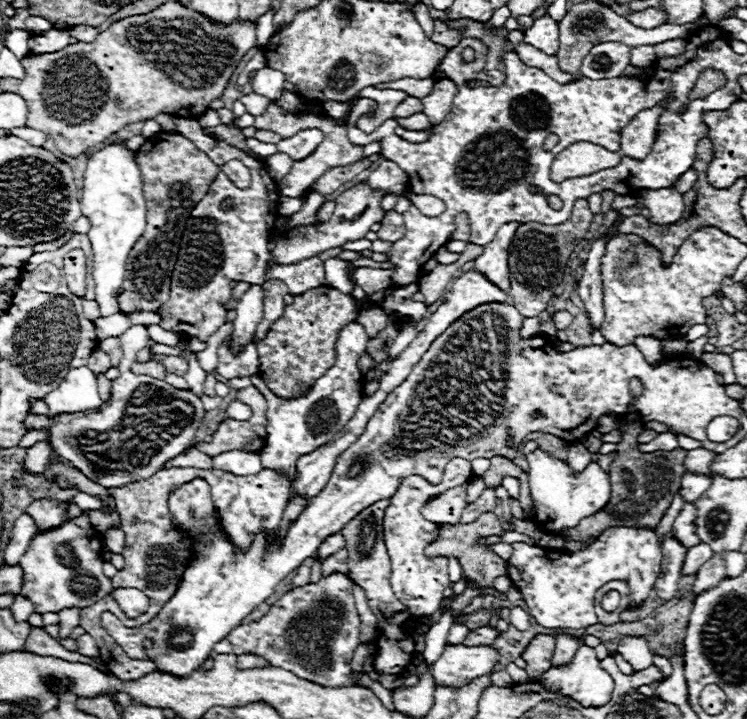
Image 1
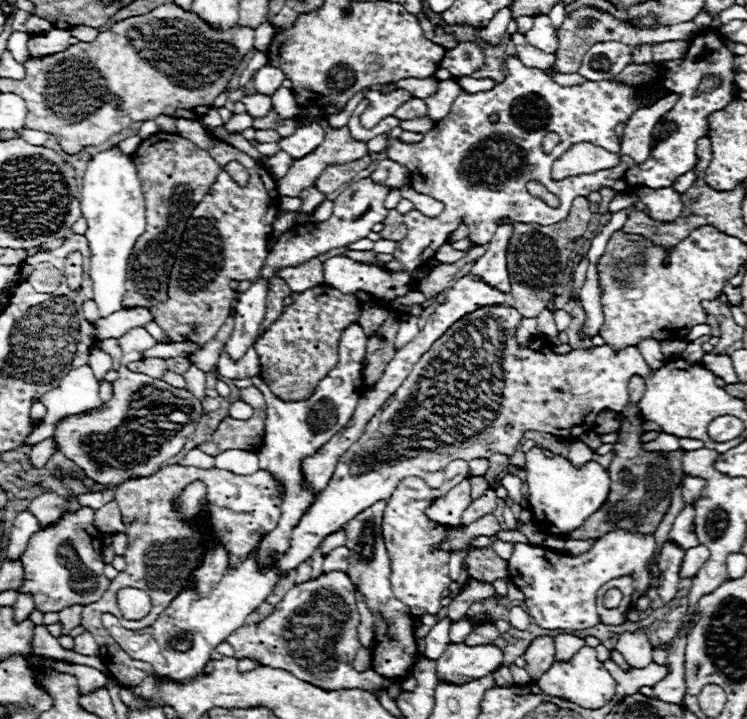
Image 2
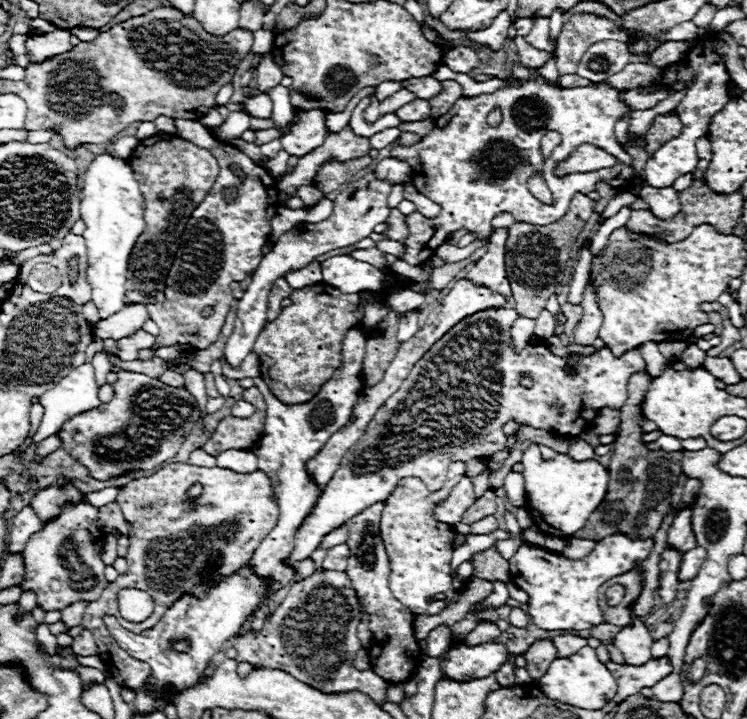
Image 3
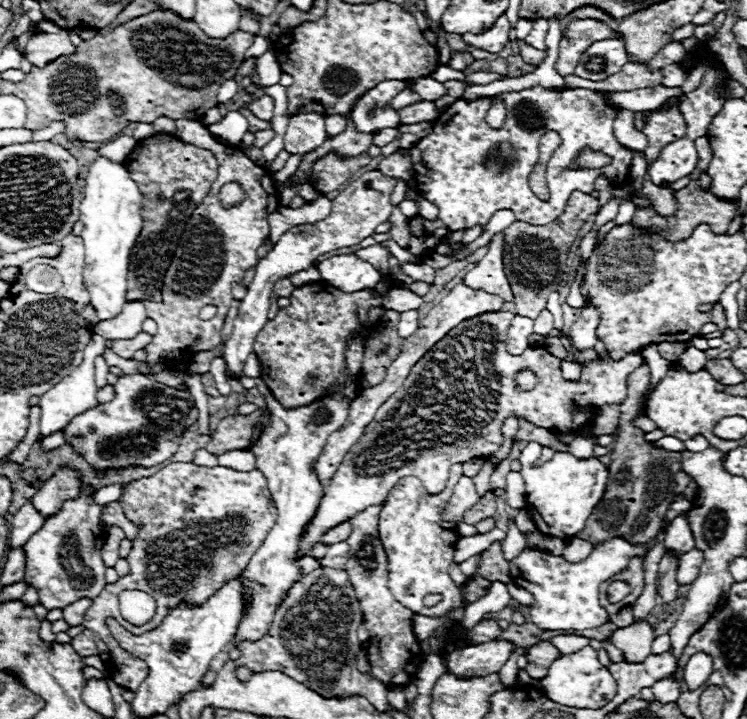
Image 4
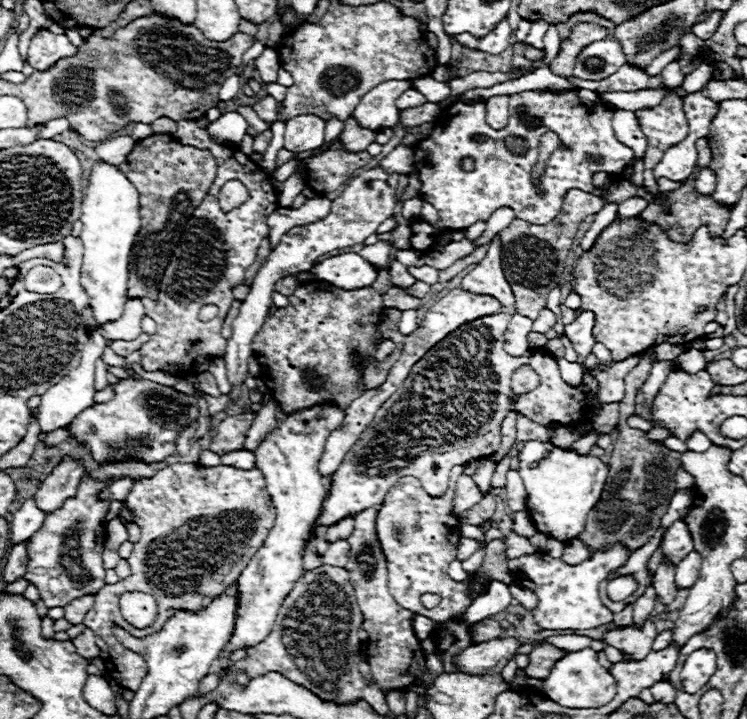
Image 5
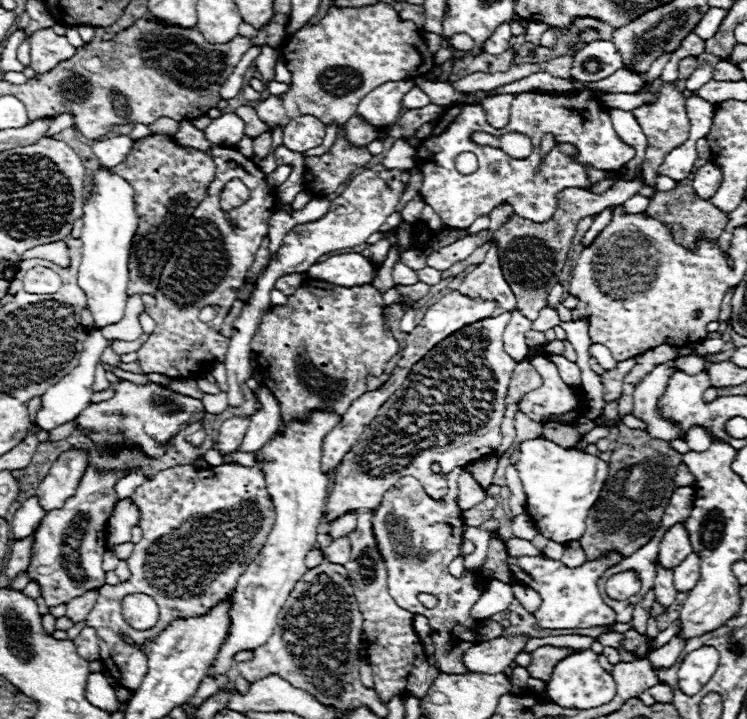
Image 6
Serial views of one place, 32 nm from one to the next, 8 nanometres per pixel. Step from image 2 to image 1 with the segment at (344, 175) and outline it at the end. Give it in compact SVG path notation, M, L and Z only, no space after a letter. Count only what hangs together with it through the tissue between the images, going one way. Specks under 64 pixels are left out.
M362 158L358 160L356 164L350 164L350 166L340 166L340 168L330 168L328 172L324 172L314 184L312 184L312 190L320 192L320 194L332 194L334 190L338 190L342 184L350 182L356 174L360 174L362 170L366 170L370 166L370 158Z

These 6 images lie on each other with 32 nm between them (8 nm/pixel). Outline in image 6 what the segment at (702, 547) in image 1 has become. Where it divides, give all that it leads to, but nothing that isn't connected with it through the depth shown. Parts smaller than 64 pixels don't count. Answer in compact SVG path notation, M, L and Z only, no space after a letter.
M690 554L680 566L674 568L674 584L676 592L688 592L698 582L698 570L700 570L700 558L696 554Z

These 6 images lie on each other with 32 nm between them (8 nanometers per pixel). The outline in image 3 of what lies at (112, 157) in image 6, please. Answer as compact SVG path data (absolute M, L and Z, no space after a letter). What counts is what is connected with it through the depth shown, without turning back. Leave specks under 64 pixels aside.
M124 136L124 138L118 138L116 142L112 142L104 152L112 154L112 156L116 156L116 158L128 158L138 144L140 144L138 138L134 138L134 136Z

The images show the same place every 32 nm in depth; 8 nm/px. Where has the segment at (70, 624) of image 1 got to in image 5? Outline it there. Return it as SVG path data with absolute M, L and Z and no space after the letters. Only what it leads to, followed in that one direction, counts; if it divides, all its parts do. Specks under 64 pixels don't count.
M94 594L80 596L80 598L72 600L72 602L64 608L64 610L66 610L64 618L66 618L68 622L72 622L72 624L80 624L80 622L84 622L84 616L86 616L88 610L92 608L92 604L94 604Z

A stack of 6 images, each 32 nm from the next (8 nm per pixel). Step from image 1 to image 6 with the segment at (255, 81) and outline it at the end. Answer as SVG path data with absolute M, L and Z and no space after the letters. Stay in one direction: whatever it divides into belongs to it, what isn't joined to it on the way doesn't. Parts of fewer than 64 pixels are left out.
M262 46L258 58L254 60L258 72L262 74L264 80L274 80L274 64L276 64L276 56L274 56L274 48L270 46Z

